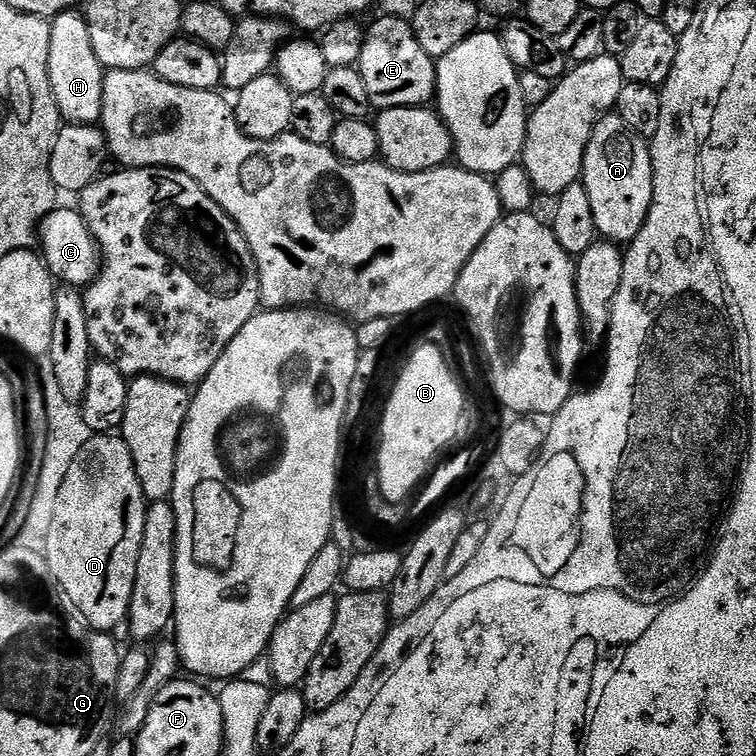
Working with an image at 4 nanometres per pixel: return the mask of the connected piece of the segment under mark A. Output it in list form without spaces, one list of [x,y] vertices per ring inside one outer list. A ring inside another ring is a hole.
[[[615,114],[601,116],[600,121],[594,126],[594,134],[590,138],[590,142],[586,146],[586,154],[584,155],[584,170],[582,173],[582,183],[586,194],[590,194],[590,206],[594,209],[594,226],[597,233],[603,239],[613,241],[621,246],[631,244],[632,240],[640,231],[646,222],[646,218],[650,214],[650,206],[652,205],[652,195],[654,194],[654,182],[652,181],[652,150],[649,141],[643,139],[638,134],[634,134],[630,130],[630,126],[626,126],[626,122],[622,122],[622,118]]]

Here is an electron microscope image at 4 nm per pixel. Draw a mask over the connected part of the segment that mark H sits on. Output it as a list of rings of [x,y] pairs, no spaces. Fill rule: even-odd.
[[[79,11],[59,12],[50,20],[50,58],[48,59],[50,90],[60,111],[61,121],[70,124],[101,123],[102,90],[106,69],[90,42],[87,15]],[[80,15],[80,16],[79,16]]]

